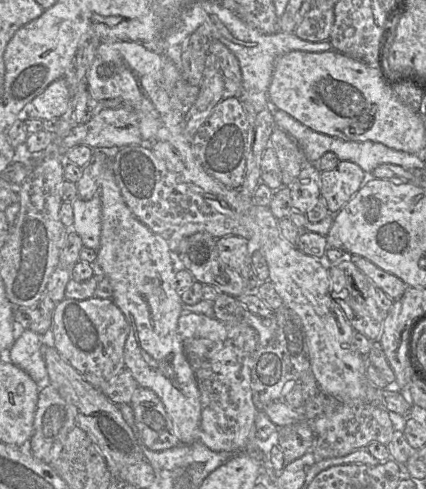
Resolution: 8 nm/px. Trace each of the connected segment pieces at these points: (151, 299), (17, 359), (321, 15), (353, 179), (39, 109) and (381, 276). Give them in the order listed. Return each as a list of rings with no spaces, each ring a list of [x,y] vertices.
[[[112,159],[111,165],[105,169],[105,171],[102,173],[100,177],[99,197],[102,204],[102,227],[100,235],[100,245],[97,250],[97,258],[95,262],[91,264],[95,266],[97,273],[102,274],[104,277],[109,279],[113,288],[112,300],[117,305],[117,307],[122,311],[130,327],[130,332],[124,347],[125,368],[130,370],[130,372],[132,373],[133,377],[135,378],[140,387],[150,389],[157,394],[173,422],[174,430],[180,441],[180,445],[190,445],[197,441],[197,431],[201,420],[201,400],[195,374],[184,354],[183,347],[178,334],[178,320],[184,312],[184,304],[182,302],[181,295],[175,290],[175,277],[178,271],[176,270],[176,261],[174,259],[175,253],[173,253],[170,250],[169,245],[164,238],[152,232],[144,223],[142,223],[132,213],[131,209],[127,206],[121,195],[120,188],[116,182],[114,171],[112,169]]]
[[[25,329],[6,354],[6,359],[23,369],[40,386],[48,385],[48,375],[43,357],[43,346],[53,347],[51,331],[43,336]]]
[[[313,6],[304,16],[295,34],[308,42],[323,42],[330,38],[334,24],[334,9],[319,9]]]
[[[339,161],[331,170],[321,172],[321,196],[326,200],[329,213],[338,213],[343,206],[358,192],[369,175],[356,163]]]
[[[64,78],[50,83],[47,88],[36,96],[23,109],[25,119],[60,118],[68,109],[69,90]]]
[[[351,255],[349,258],[377,289],[383,290],[392,300],[399,299],[405,292],[407,285],[397,276],[386,272],[359,255]]]

